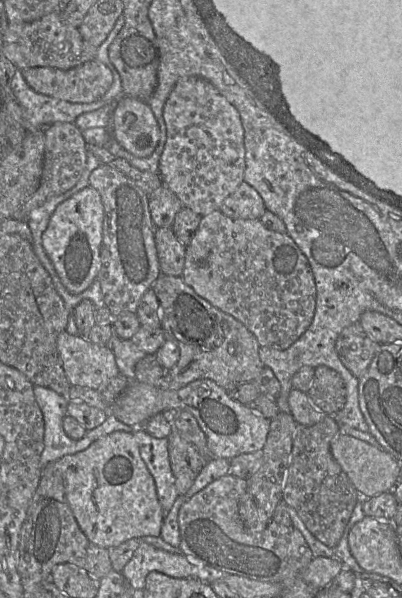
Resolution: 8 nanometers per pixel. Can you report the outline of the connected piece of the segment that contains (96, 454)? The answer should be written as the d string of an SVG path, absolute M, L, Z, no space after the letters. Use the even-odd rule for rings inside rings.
M115 431L94 441L87 449L63 456L55 463L63 477L65 497L73 516L87 539L94 545L112 549L132 538L158 537L164 521L155 482L140 456L132 433Z

